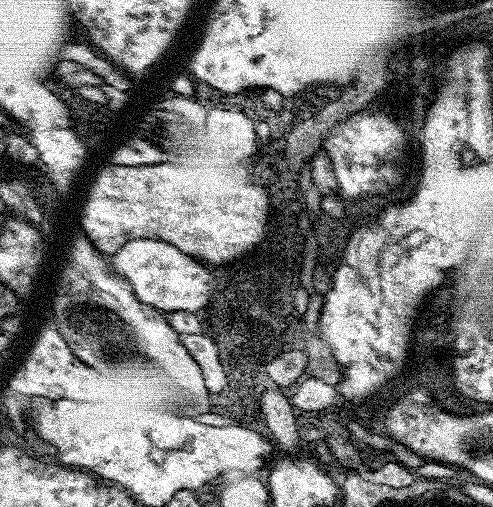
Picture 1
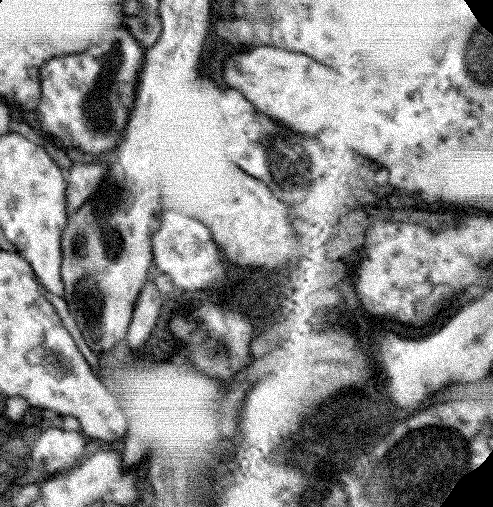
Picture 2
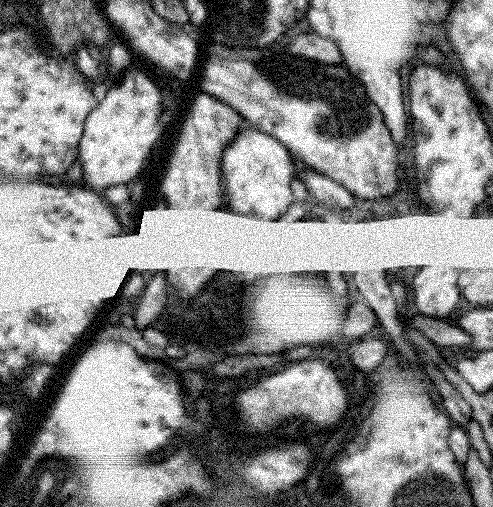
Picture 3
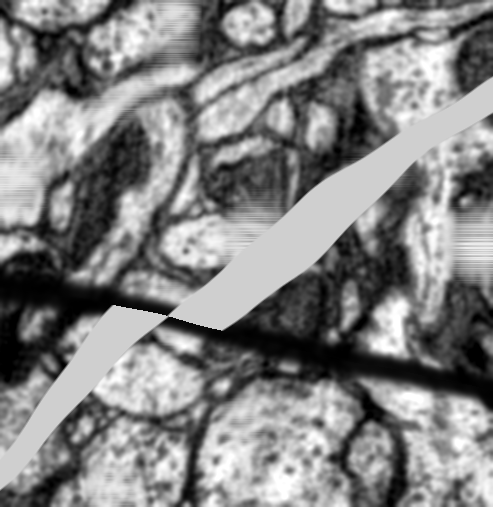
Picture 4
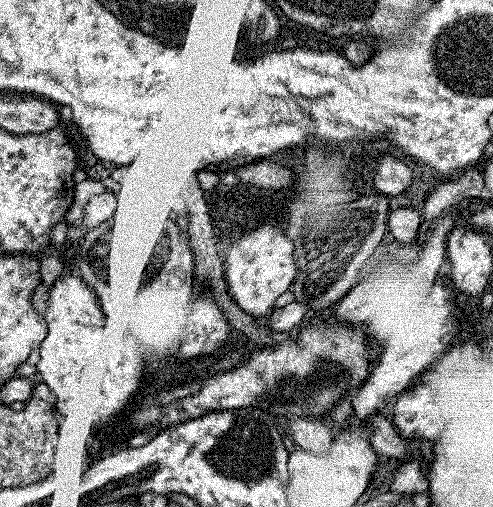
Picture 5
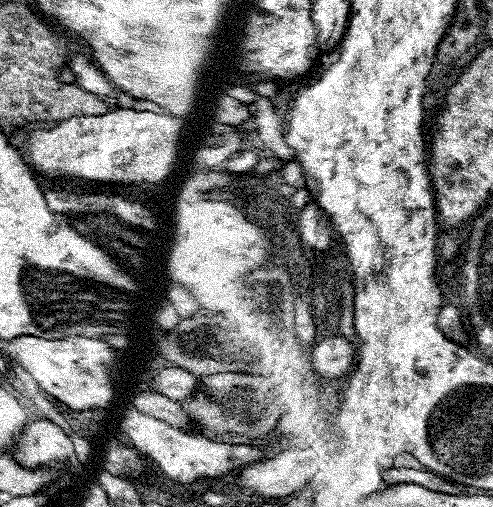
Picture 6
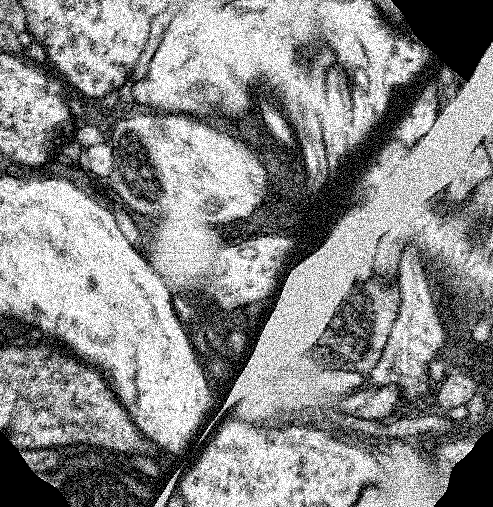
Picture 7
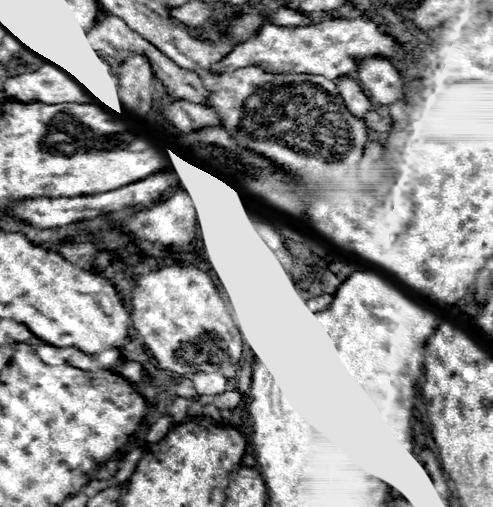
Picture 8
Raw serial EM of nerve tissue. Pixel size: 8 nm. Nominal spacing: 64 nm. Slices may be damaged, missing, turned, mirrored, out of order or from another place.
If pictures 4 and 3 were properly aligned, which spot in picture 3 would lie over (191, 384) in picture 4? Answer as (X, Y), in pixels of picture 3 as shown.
(121, 169)

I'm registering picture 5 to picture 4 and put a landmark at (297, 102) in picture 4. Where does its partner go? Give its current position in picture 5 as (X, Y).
(410, 207)

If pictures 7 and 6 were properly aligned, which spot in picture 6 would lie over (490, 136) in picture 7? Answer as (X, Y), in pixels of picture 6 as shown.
(52, 416)

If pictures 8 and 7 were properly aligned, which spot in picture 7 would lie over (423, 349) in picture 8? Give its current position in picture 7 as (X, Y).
(99, 364)

